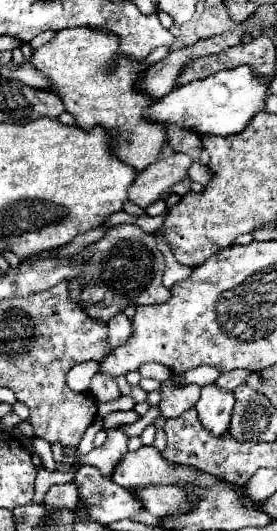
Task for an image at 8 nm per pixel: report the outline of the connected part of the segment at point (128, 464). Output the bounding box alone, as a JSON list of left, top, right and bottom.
[113,446,221,490]

